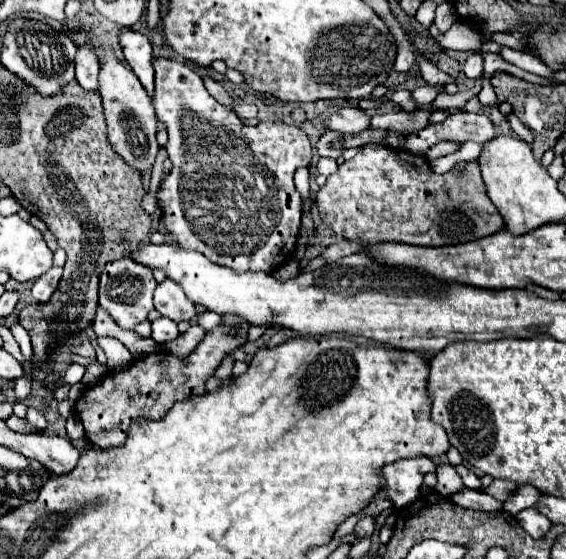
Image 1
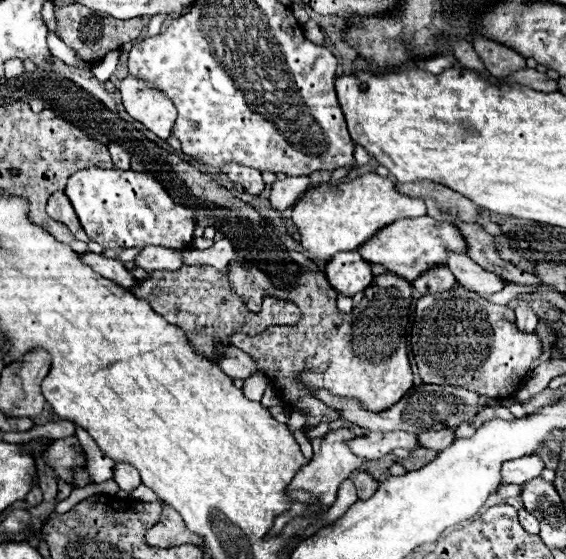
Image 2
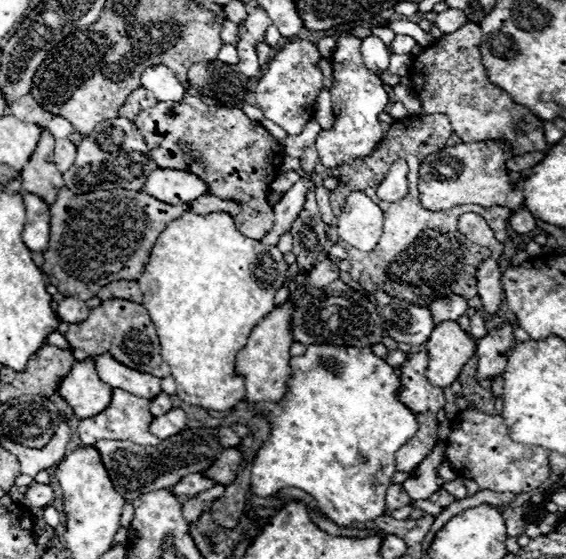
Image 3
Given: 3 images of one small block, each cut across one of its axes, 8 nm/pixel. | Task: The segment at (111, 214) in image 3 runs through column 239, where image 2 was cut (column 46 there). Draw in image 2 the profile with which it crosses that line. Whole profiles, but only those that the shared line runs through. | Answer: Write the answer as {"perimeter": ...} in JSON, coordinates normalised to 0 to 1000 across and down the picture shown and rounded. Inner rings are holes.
{"perimeter":[[[95,343],[88,354],[85,354],[85,365],[81,365],[81,379],[88,390],[117,401],[124,408],[124,415],[145,429],[145,433],[155,433],[155,422],[152,415],[141,408],[141,397],[138,397],[138,386],[120,358],[120,351],[113,351],[110,343]]]}

